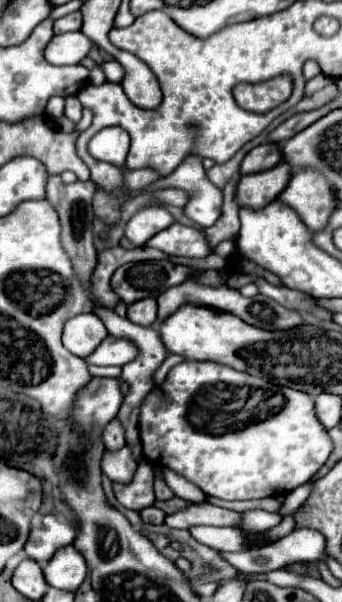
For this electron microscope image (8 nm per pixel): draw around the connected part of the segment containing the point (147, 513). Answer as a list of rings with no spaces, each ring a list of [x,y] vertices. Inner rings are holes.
[[[155,506],[143,508],[139,514],[141,514],[141,520],[147,524],[163,524],[163,520],[165,520],[165,512],[155,508]]]

